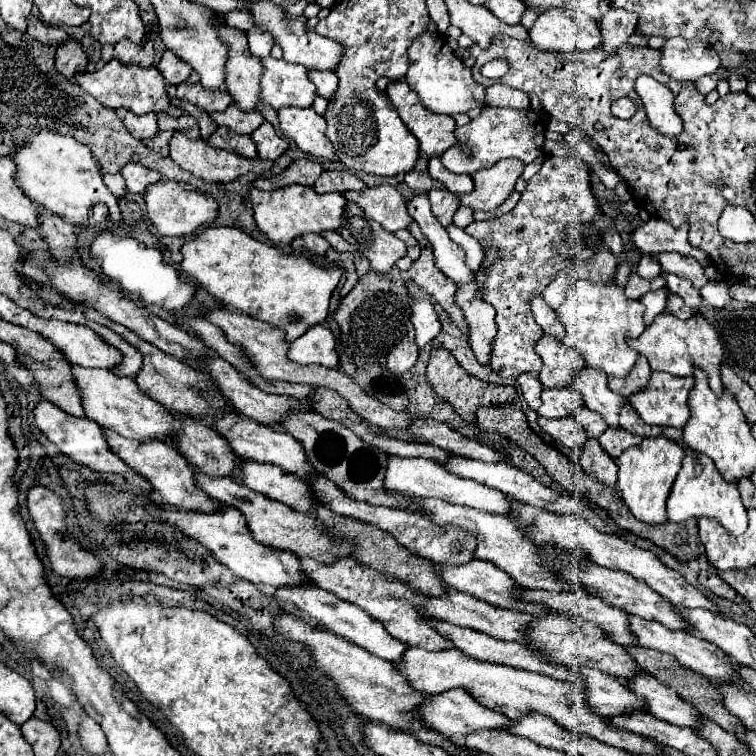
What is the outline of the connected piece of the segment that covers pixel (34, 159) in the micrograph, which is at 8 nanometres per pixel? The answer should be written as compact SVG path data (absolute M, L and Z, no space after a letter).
M40 131L30 135L30 143L14 151L14 163L18 165L16 183L20 189L38 205L44 205L48 211L64 217L72 225L88 225L88 211L96 203L106 203L110 209L110 221L118 227L122 225L122 211L118 207L118 199L110 193L110 189L102 181L102 171L92 151L78 143L74 137L56 135L52 131Z

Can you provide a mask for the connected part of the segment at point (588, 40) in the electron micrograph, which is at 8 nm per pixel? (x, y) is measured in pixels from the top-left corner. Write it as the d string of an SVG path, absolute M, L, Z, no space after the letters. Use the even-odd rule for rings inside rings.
M546 9L528 31L542 51L590 51L600 45L600 25L572 9Z

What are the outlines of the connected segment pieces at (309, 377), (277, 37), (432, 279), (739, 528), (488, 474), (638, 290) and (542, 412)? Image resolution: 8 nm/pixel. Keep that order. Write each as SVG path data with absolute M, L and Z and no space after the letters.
M216 309L214 313L208 315L208 321L214 323L216 327L220 327L228 341L232 341L234 345L240 345L246 349L250 361L254 363L254 367L258 369L258 373L268 379L268 381L288 381L288 383L308 383L308 385L316 385L316 387L326 387L326 389L334 389L338 391L348 403L350 407L366 421L384 427L384 429L408 429L416 417L412 413L406 411L392 411L390 407L382 405L380 401L376 401L374 397L368 397L368 393L364 393L364 389L360 389L360 385L356 385L354 379L350 379L348 375L340 373L338 369L328 369L328 367L320 367L320 365L300 365L300 363L292 363L288 359L288 341L284 339L284 333L280 333L276 327L270 327L264 321L256 321L248 315L242 315L238 311L232 309Z
M262 1L262 3L252 5L250 15L254 17L256 25L260 25L266 33L270 33L272 39L282 47L286 61L300 63L300 65L304 65L308 69L330 69L330 71L336 71L340 55L342 55L342 47L336 41L328 39L328 37L322 37L322 35L318 35L314 31L308 31L304 15L288 17L284 7L276 5L272 1Z
M416 221L410 223L408 231L418 239L418 243L422 243L422 253L416 261L412 261L408 273L412 277L414 283L418 283L432 299L436 299L444 311L450 315L450 319L462 329L464 335L468 335L468 325L462 317L460 307L454 303L454 293L456 293L456 283L448 281L448 277L444 277L444 273L440 273L434 265L434 253L432 247L428 243L428 239L422 235L420 227L416 225Z
M698 451L688 453L682 461L682 469L672 485L670 497L668 497L668 521L682 523L690 517L710 517L720 521L730 535L742 535L748 527L746 509L740 501L738 483L728 483L720 477L714 461Z
M452 455L452 457L446 461L444 467L446 467L446 471L450 471L450 473L454 473L454 475L458 475L458 477L474 479L474 481L478 481L478 483L482 483L482 485L488 485L488 487L492 487L492 489L498 489L498 491L502 491L502 493L510 495L512 499L518 499L518 501L522 501L522 503L526 503L526 505L540 507L540 509L548 509L548 511L552 511L552 513L556 513L556 515L578 515L578 517L584 517L594 529L600 529L602 533L614 533L614 531L604 523L604 519L600 519L590 507L586 507L586 505L580 503L578 499L564 497L564 495L554 493L552 489L548 489L548 487L544 487L542 483L538 483L532 475L528 475L528 473L524 473L524 471L520 471L520 469L516 469L516 467L512 467L512 465L508 465L508 463L496 463L496 465L494 465L494 463L484 463L484 461L474 461L474 459L468 459L468 457Z
M630 273L628 281L626 281L626 295L630 299L640 299L644 293L654 291L654 289L662 289L666 287L664 277L656 277L656 281L644 281L638 273Z
M556 387L556 389L544 389L542 391L542 405L538 409L540 417L558 419L572 415L578 407L582 407L584 401L578 391L572 387Z

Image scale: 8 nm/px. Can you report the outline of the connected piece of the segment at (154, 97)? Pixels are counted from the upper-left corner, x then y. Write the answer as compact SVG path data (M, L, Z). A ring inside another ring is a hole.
M112 59L112 61L104 63L94 73L76 73L74 79L80 83L80 87L86 93L90 93L98 103L102 103L104 107L110 107L110 109L126 107L136 115L144 115L144 113L150 113L150 111L154 111L154 113L164 111L172 117L180 117L184 113L180 107L170 103L170 97L168 97L166 87L164 87L164 77L156 67L144 69L144 67L138 67L138 65L124 65L122 61Z

